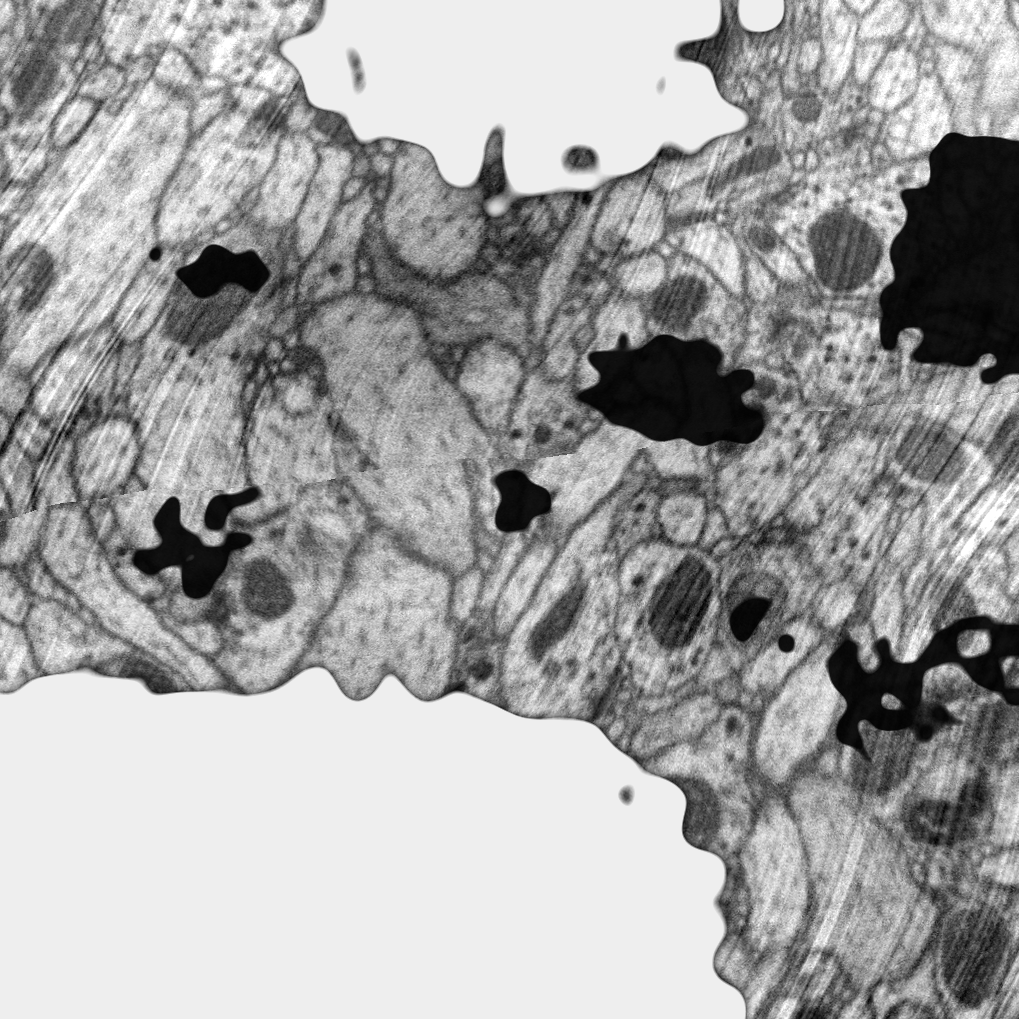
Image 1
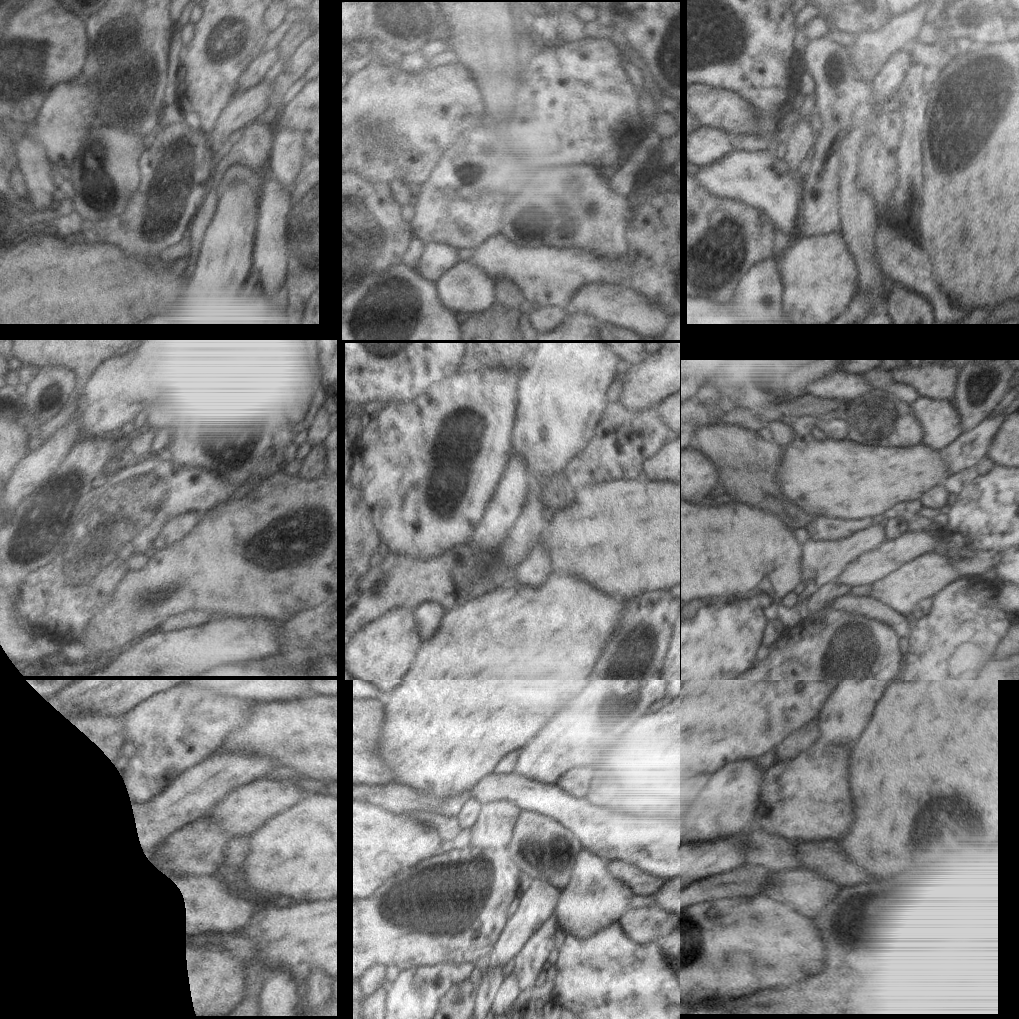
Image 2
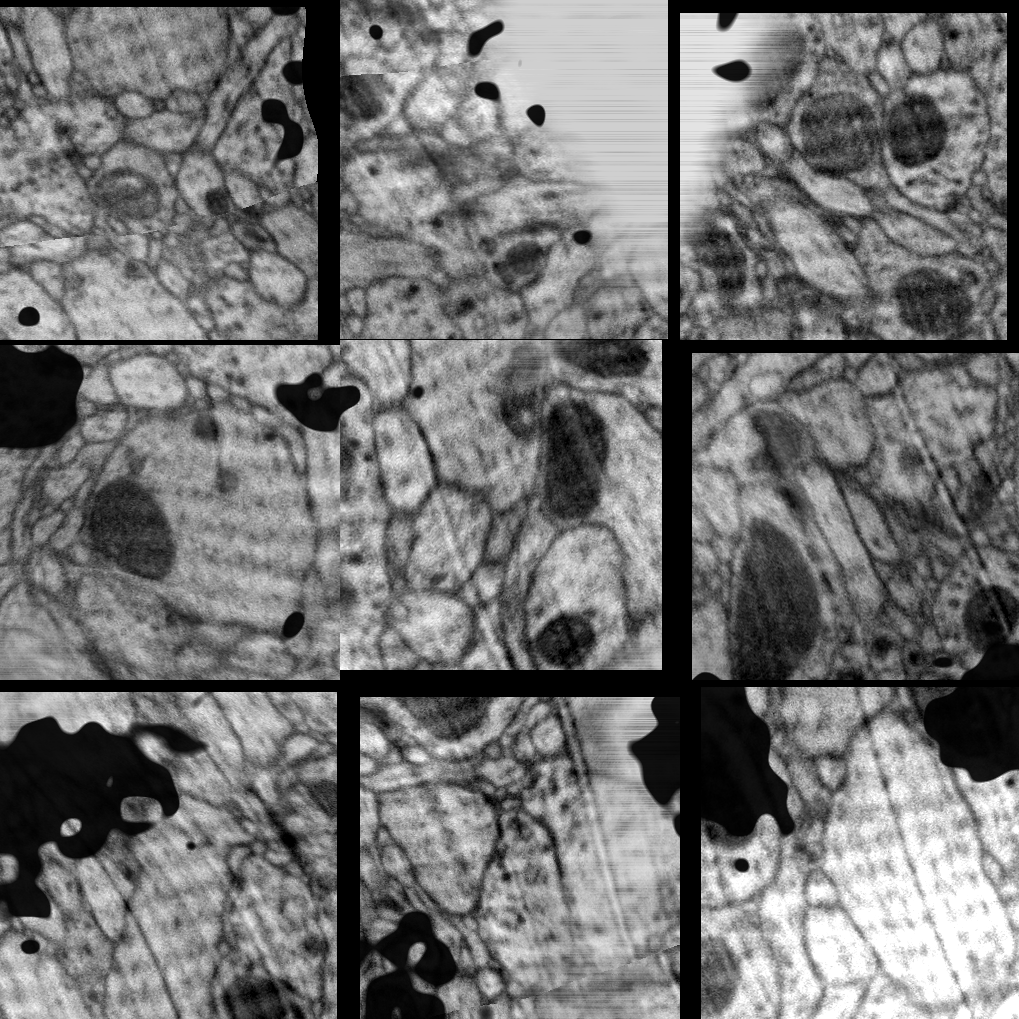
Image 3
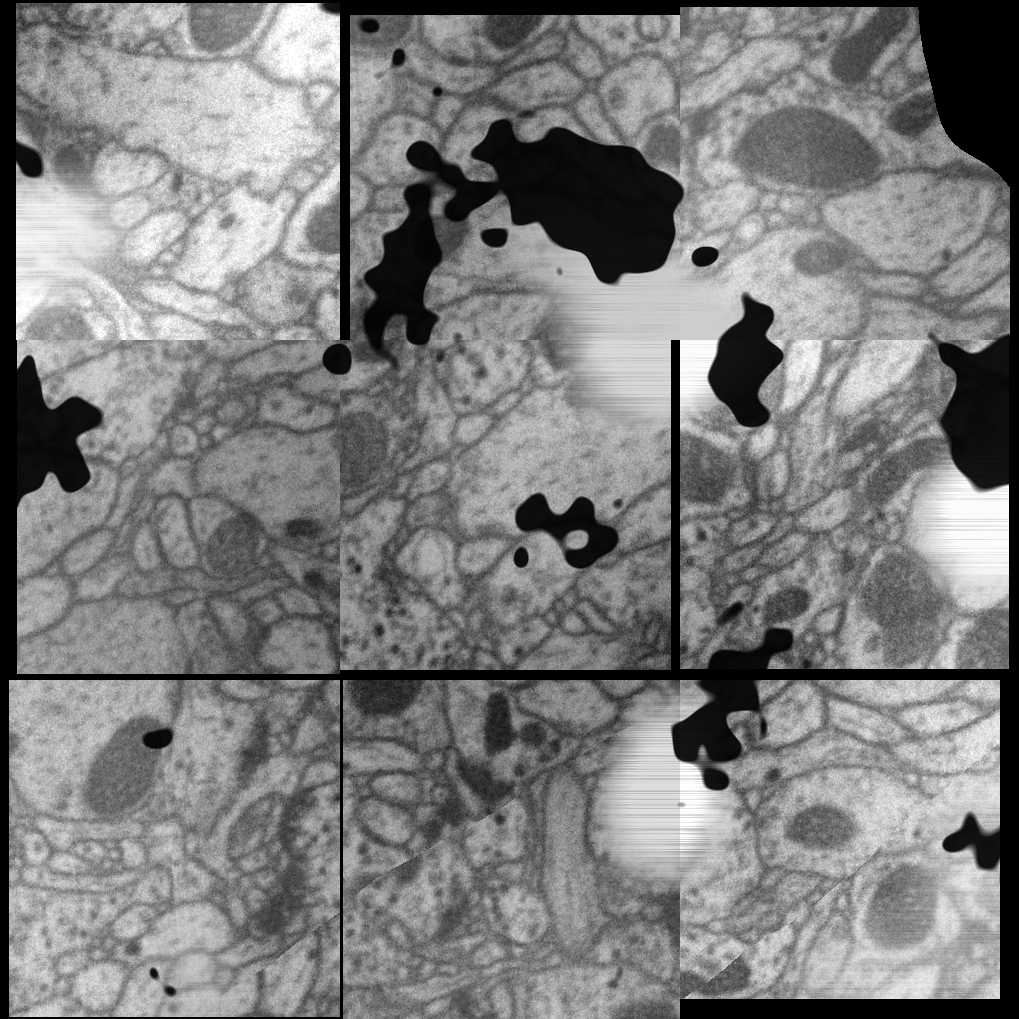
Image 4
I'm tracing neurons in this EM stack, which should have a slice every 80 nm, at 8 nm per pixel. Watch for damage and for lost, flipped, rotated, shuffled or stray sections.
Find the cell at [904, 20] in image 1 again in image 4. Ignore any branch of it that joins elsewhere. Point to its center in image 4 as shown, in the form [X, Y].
[145, 991]

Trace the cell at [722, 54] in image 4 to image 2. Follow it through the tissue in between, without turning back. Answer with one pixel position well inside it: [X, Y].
[527, 965]

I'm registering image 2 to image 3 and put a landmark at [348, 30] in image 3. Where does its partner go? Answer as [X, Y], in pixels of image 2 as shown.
[768, 42]

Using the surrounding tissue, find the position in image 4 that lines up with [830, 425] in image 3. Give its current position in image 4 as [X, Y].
[638, 101]

